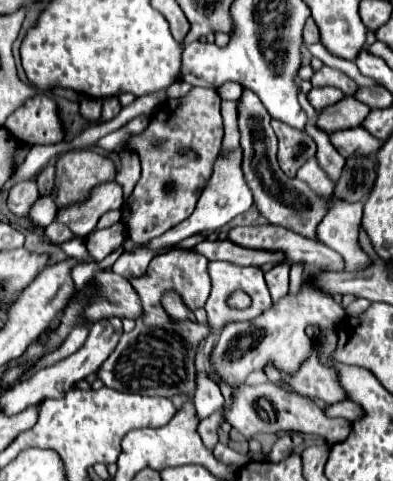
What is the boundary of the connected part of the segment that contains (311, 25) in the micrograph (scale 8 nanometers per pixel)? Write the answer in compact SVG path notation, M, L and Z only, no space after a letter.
M309 18L309 20L307 20L307 24L305 24L305 30L303 30L303 32L305 32L305 34L303 34L305 44L317 44L317 42L321 42L319 28L317 28L317 24L315 24L315 20L313 20L313 18Z

